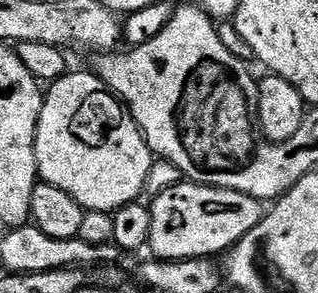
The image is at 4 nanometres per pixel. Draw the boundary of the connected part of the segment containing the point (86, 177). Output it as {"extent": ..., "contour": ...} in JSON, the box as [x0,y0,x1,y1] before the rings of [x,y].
{"extent":[37,72,155,212],"contour":[[[69,72],[48,87],[37,125],[37,172],[40,181],[63,188],[67,196],[74,198],[86,210],[112,212],[142,197],[147,172],[151,172],[154,161],[155,155],[132,114],[125,109],[125,103],[96,74]]]}

